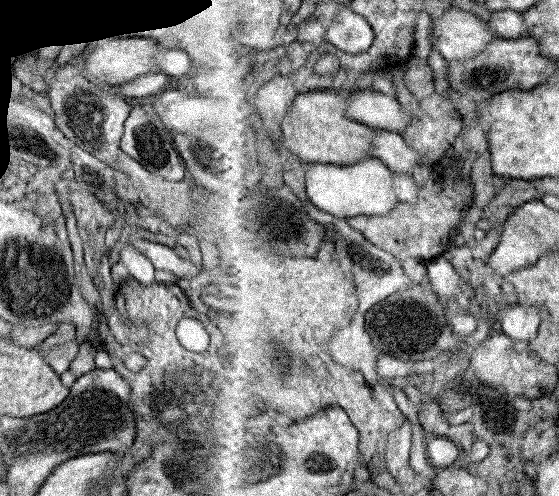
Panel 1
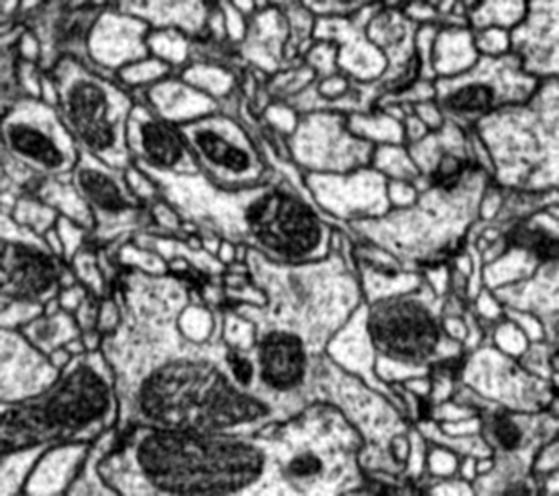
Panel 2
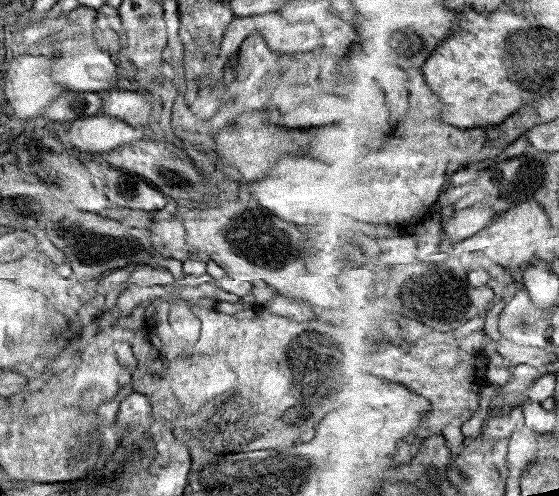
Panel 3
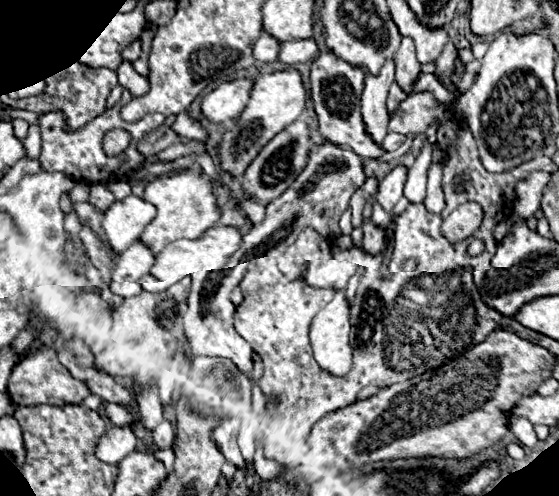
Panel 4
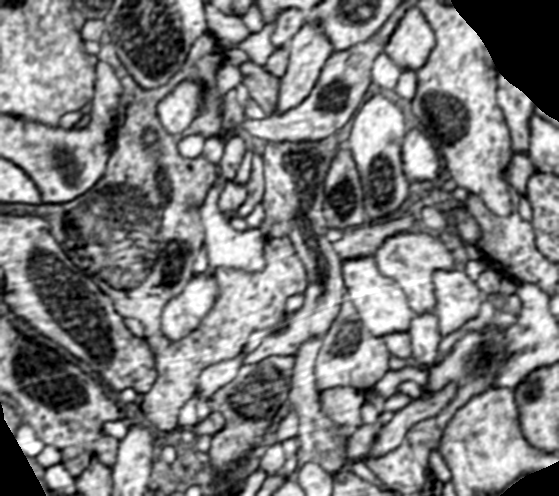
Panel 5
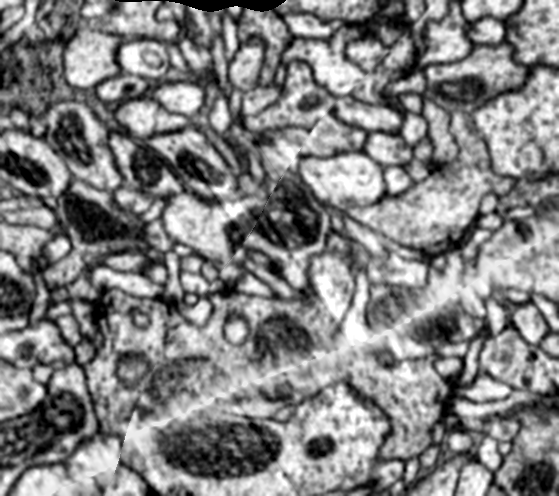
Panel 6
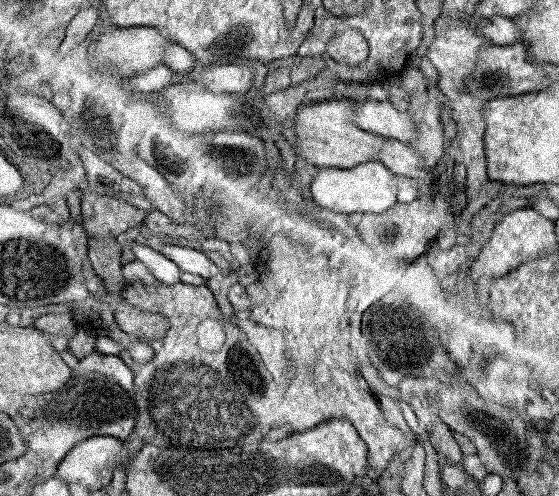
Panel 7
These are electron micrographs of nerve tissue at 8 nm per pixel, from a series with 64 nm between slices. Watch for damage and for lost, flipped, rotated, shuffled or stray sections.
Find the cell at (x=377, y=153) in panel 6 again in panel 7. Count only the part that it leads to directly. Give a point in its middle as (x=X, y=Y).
(x=399, y=158)

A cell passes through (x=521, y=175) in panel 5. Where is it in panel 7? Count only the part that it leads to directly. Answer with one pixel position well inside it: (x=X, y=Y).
(x=305, y=22)

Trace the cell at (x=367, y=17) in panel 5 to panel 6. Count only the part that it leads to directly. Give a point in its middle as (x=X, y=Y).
(x=75, y=132)

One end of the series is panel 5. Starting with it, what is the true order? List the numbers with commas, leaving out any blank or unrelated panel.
5, 4, 7, 1, 2, 6, 3

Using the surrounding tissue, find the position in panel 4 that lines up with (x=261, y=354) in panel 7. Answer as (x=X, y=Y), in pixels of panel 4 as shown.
(x=348, y=320)

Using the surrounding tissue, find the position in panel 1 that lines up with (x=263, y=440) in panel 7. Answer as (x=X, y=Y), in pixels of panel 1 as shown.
(x=272, y=423)

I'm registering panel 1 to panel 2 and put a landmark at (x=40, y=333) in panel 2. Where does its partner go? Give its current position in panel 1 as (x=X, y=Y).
(x=53, y=352)

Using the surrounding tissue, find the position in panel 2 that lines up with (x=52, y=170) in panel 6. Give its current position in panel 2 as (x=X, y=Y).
(x=70, y=151)

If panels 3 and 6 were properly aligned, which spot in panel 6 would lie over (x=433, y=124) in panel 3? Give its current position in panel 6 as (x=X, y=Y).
(x=472, y=168)

